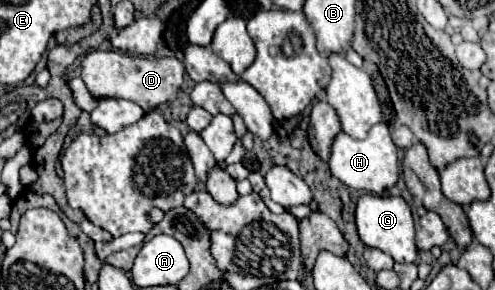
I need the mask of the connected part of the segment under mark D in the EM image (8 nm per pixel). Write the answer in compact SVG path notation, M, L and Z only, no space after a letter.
M93 51L85 55L81 63L81 79L85 81L87 89L95 97L119 97L129 99L143 107L147 113L153 111L161 103L171 103L177 99L177 91L183 83L185 67L175 57L163 57L163 59L143 59L143 57L131 57L127 53L119 51Z

